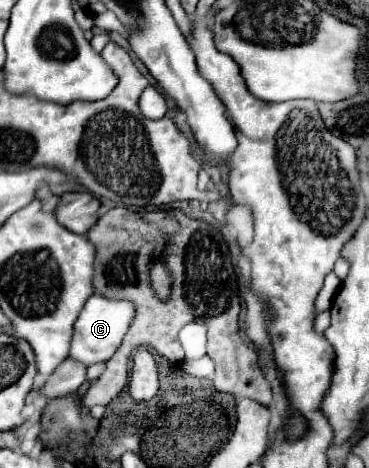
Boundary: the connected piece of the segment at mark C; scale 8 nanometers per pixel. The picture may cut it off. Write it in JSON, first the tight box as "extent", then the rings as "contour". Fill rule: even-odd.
{"extent":[69,296,135,368],"contour":[[[91,296],[85,302],[85,306],[75,322],[69,358],[75,358],[75,362],[83,362],[85,368],[89,368],[97,362],[107,362],[119,348],[133,316],[135,316],[135,306],[127,300],[109,300],[103,296]]]}

